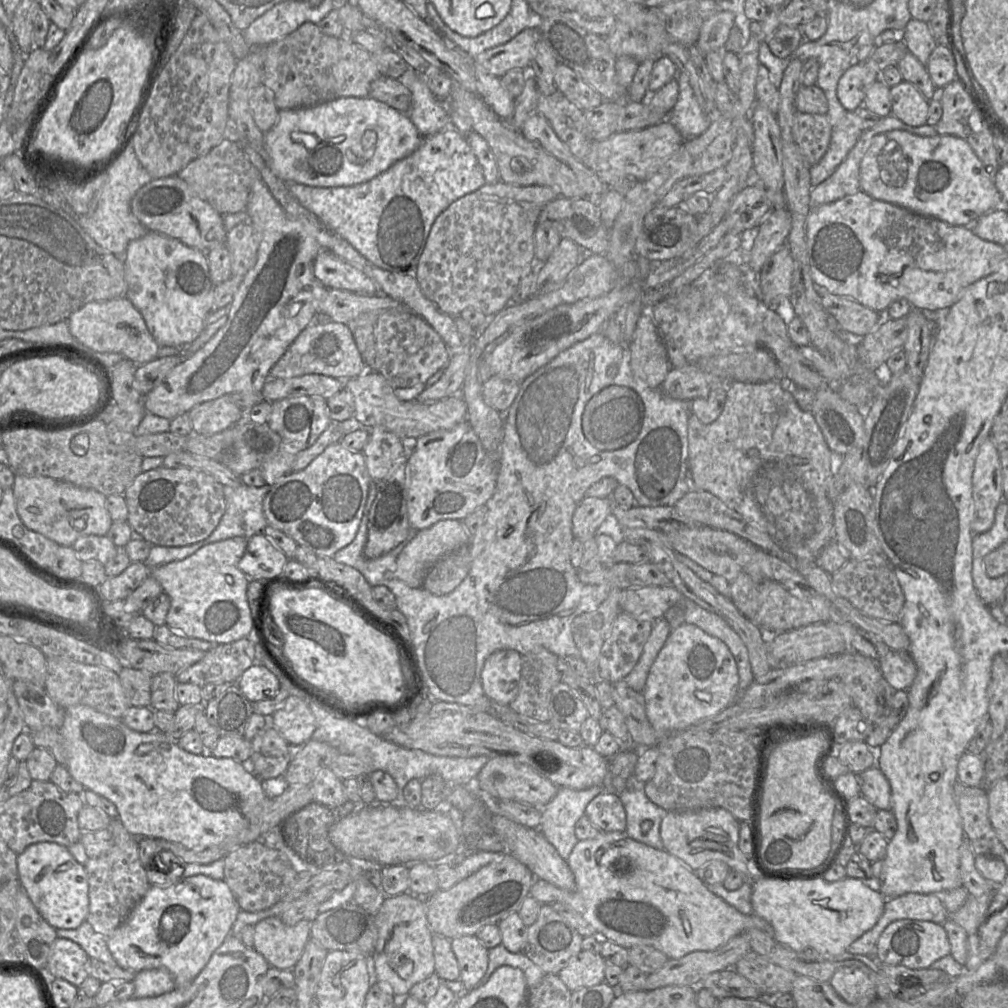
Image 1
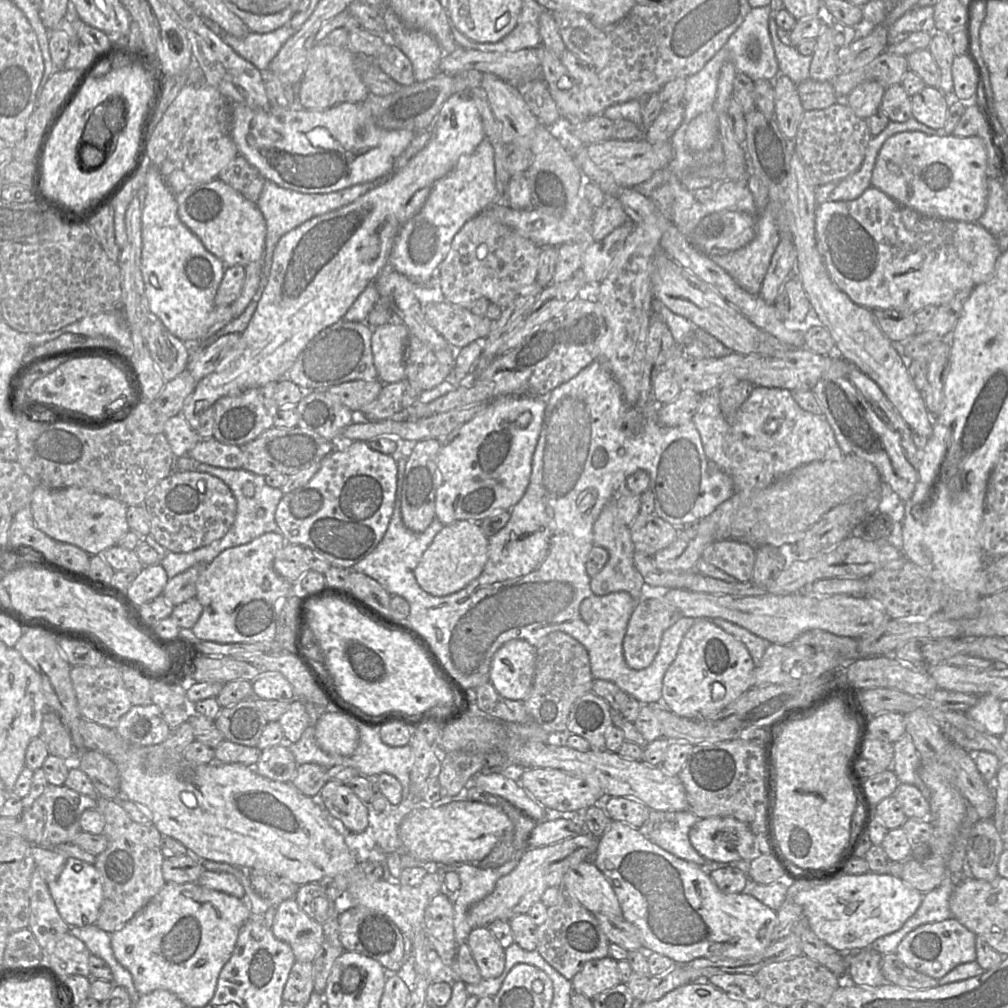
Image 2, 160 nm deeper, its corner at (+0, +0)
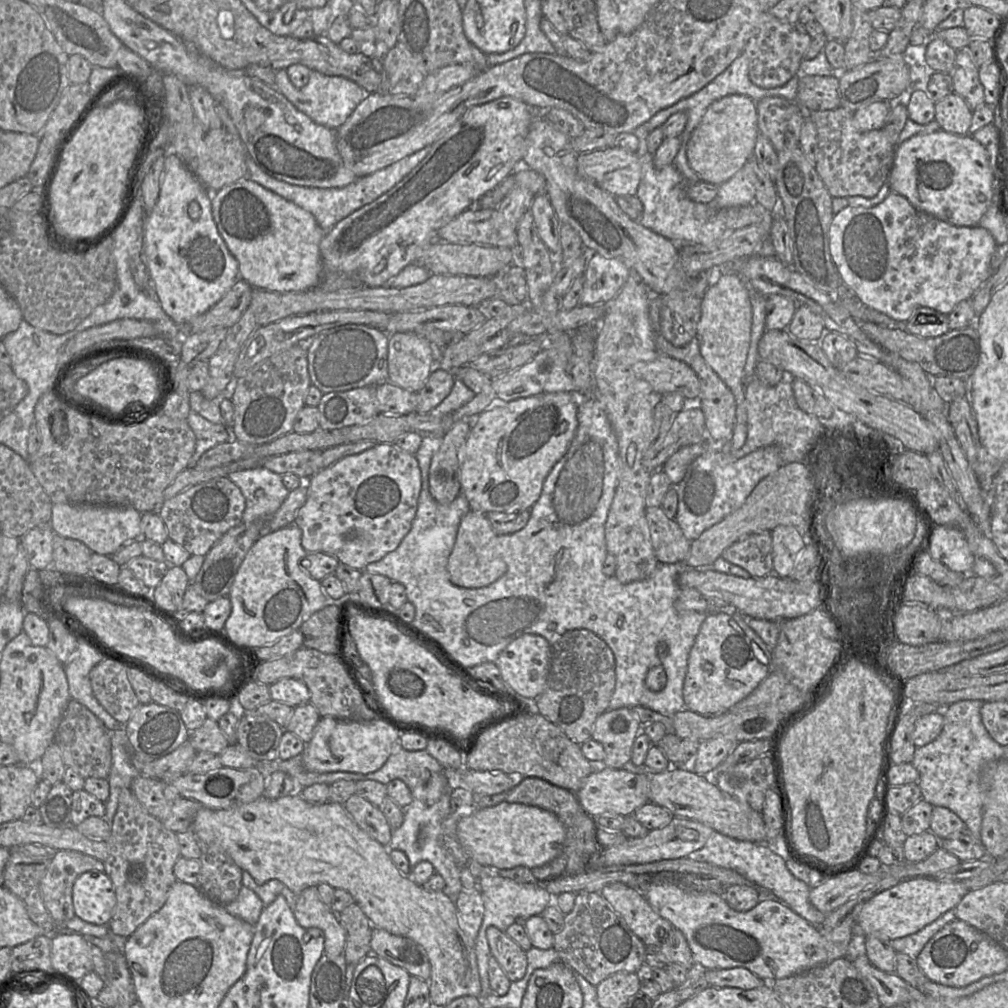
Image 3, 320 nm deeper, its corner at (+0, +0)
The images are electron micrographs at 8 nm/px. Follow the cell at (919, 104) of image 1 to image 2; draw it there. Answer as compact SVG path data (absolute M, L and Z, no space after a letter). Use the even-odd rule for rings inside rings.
M926 86L911 96L913 118L933 129L943 129L950 99L939 88Z

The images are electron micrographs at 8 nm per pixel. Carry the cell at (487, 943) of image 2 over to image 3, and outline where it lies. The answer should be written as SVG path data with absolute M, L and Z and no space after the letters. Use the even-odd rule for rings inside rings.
M496 927L486 929L491 955L511 982L522 979L527 970L527 954L514 940Z

